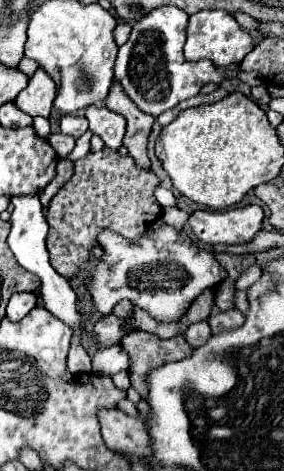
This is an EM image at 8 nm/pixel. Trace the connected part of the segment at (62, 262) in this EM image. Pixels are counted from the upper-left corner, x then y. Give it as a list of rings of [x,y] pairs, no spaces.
[[[111,148],[91,152],[77,160],[71,180],[53,196],[47,210],[47,250],[55,272],[65,278],[75,278],[91,260],[91,250],[99,246],[97,236],[101,230],[111,230],[129,240],[141,238],[147,230],[147,222],[153,224],[161,216],[161,206],[153,196],[157,186],[159,178],[153,172],[135,168],[129,156],[119,156],[119,152]]]

